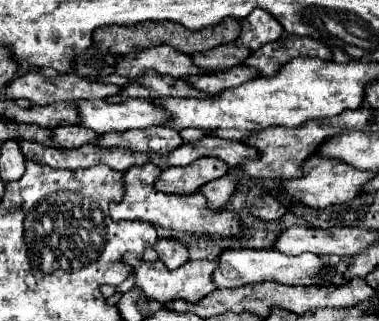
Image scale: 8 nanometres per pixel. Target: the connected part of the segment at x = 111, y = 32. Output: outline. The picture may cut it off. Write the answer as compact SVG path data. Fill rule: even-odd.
M226 17L218 25L212 25L208 29L200 29L200 31L190 31L190 29L182 27L180 23L138 23L138 25L130 25L130 27L110 25L110 27L96 29L92 39L94 39L94 47L98 47L100 51L110 51L114 55L124 55L134 49L146 49L146 47L156 47L156 45L170 45L176 51L192 55L192 53L200 53L200 51L208 51L212 47L224 45L224 43L234 43L238 39L238 35L240 35L240 21L234 17Z

